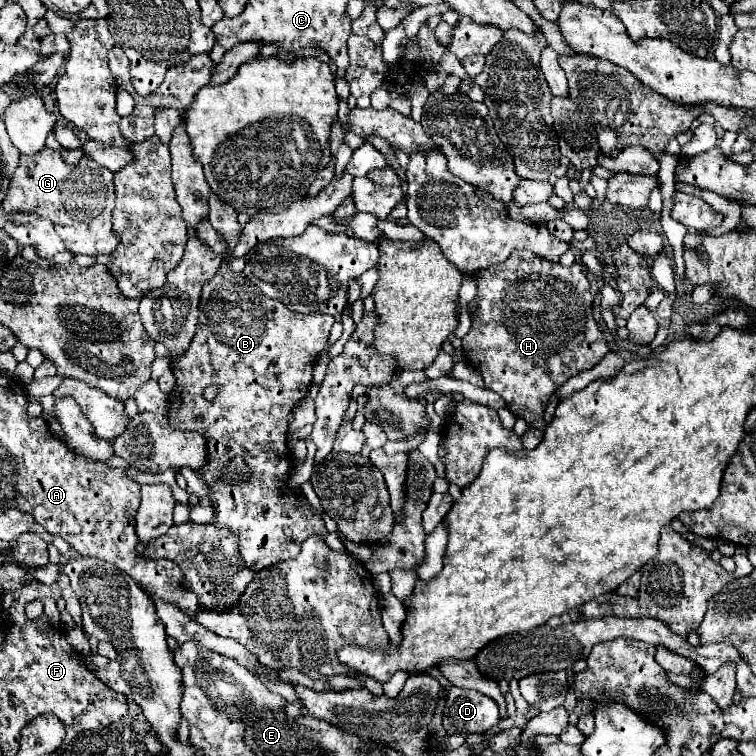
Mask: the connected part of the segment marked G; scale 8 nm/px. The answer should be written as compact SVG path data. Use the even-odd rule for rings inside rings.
M44 146L32 156L20 156L18 172L14 172L14 188L10 188L2 208L12 212L30 212L48 218L66 248L74 254L110 254L116 250L118 236L112 230L114 210L114 172L100 166L86 154L76 164L66 164L58 150Z

